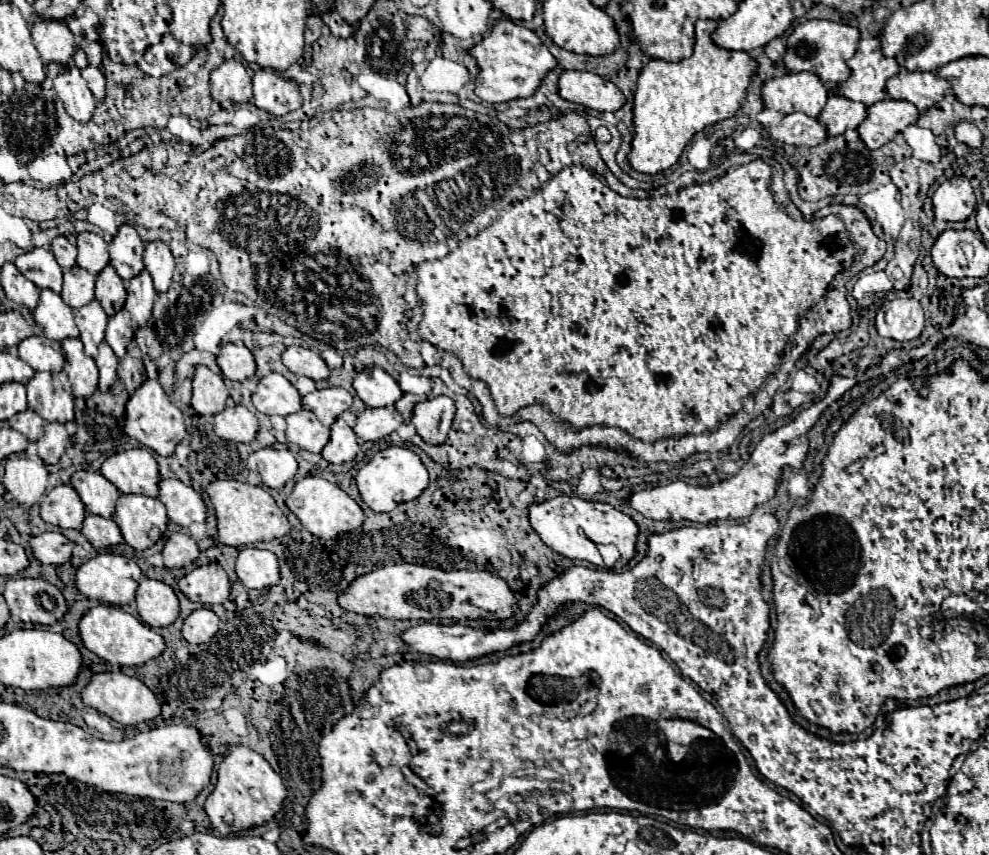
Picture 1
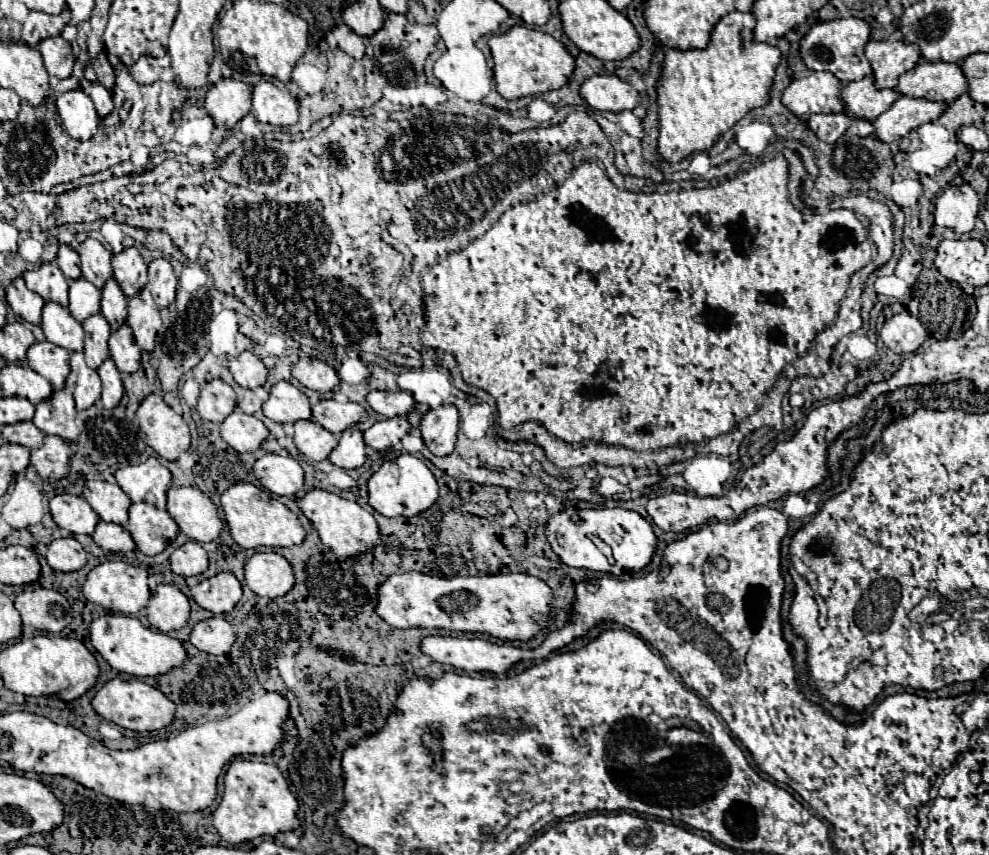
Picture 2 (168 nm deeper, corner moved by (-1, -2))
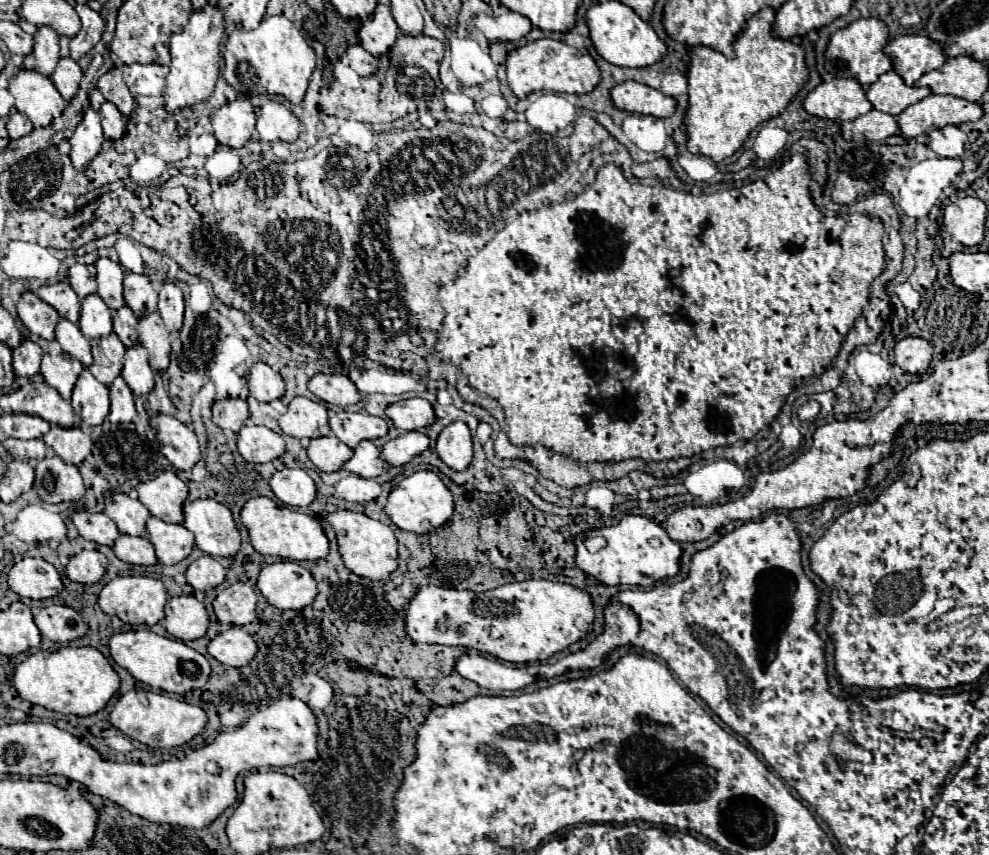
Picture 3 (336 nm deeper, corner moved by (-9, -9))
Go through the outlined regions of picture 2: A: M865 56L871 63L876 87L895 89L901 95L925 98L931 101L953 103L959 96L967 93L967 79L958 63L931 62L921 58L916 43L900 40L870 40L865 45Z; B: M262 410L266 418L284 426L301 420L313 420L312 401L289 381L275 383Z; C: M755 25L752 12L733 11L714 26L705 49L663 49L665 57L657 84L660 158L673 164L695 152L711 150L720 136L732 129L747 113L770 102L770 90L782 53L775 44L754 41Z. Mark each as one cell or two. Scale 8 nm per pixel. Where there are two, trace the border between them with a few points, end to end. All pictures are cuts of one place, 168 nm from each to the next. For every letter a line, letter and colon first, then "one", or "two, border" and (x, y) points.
A: two, border (921, 58), (912, 68), (906, 70), (898, 78), (895, 88)
B: one
C: one

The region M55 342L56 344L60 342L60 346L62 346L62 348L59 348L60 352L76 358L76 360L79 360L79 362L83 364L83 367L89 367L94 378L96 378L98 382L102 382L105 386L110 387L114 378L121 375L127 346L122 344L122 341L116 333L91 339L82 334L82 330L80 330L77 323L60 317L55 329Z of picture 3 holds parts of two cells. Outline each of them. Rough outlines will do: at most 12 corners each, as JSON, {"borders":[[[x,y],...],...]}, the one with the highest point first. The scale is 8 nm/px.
{"borders":[[[61,318],[55,329],[60,352],[83,367],[93,364],[91,338]],[[116,333],[91,339],[94,378],[110,387],[126,350]]]}

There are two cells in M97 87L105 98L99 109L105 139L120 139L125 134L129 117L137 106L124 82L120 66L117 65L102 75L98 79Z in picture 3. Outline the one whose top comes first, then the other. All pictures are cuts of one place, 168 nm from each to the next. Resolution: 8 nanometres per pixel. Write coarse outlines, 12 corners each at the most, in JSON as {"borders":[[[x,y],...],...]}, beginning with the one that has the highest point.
{"borders":[[[120,66],[98,79],[105,101],[124,116],[137,102],[128,89]],[[112,102],[99,109],[105,139],[122,138],[129,123]]]}

